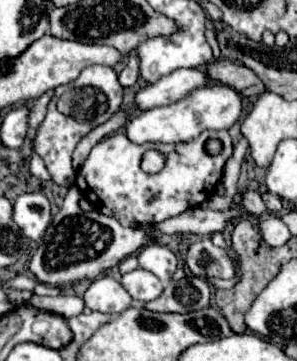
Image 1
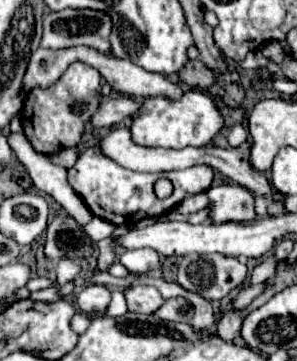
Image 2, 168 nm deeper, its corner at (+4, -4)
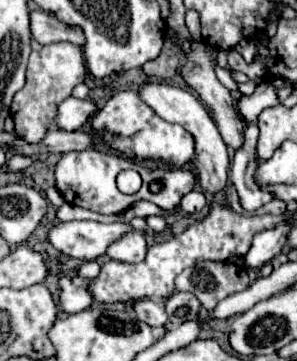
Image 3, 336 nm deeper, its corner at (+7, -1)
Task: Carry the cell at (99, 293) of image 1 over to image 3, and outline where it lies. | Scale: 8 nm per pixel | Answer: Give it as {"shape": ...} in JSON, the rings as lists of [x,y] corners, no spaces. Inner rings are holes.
{"shape":[[[62,276],[60,278],[60,308],[68,314],[76,314],[76,312],[82,312],[86,308],[92,306],[94,298],[92,294],[86,290],[86,288],[78,288],[70,282],[70,276]]]}

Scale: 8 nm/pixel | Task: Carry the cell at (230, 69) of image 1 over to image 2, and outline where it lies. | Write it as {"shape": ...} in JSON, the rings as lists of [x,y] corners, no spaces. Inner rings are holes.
{"shape":[[[189,59],[177,75],[191,89],[205,89],[217,81],[217,77],[199,59]]]}

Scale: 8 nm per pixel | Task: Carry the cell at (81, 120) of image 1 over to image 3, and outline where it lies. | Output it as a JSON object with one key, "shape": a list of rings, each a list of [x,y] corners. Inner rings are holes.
{"shape":[[[56,42],[56,44],[44,46],[40,52],[32,52],[28,62],[28,72],[26,72],[26,84],[14,96],[14,102],[10,108],[14,124],[18,122],[16,134],[30,144],[44,140],[48,126],[56,120],[60,102],[72,96],[74,86],[84,82],[84,76],[86,76],[86,62],[80,46],[68,44],[68,42]]]}

